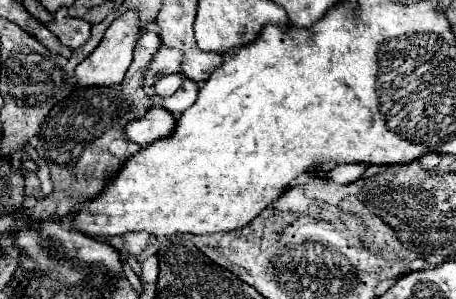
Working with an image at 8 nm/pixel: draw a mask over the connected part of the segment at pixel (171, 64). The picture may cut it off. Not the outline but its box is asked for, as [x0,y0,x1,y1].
[145,46,183,92]

